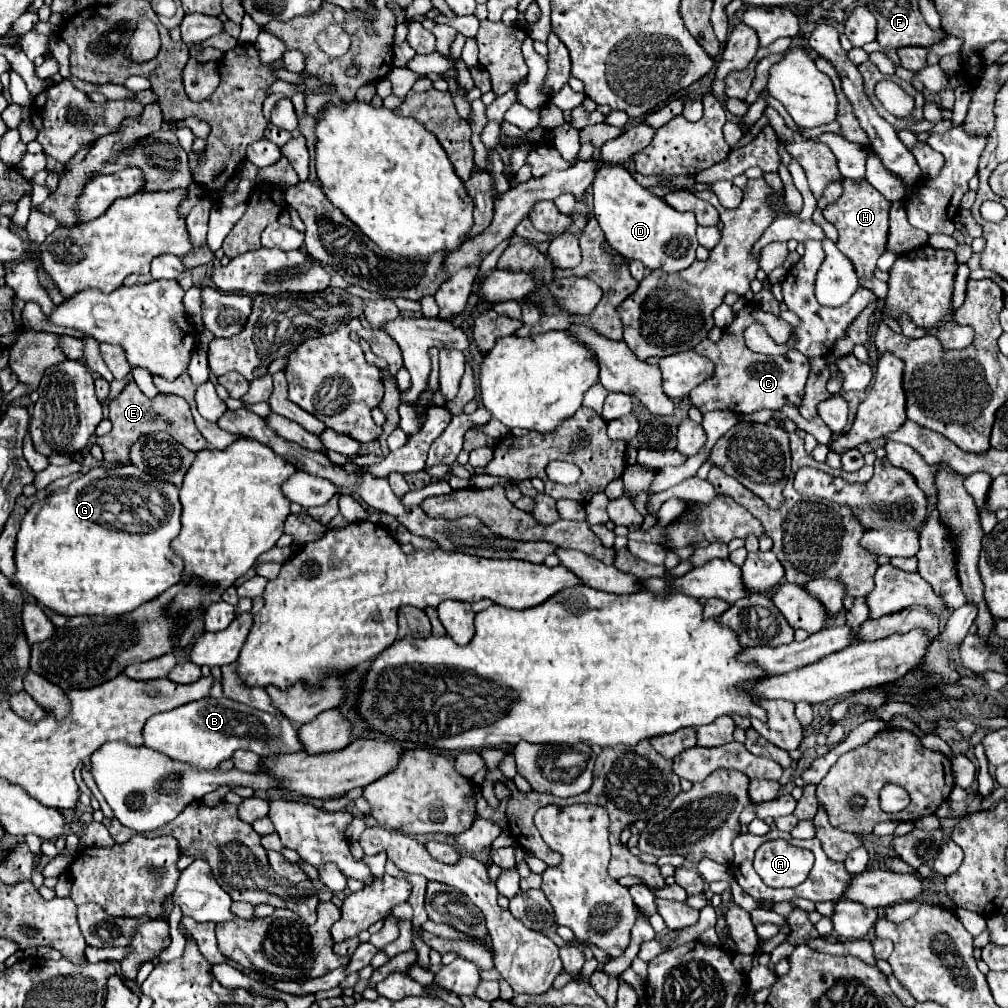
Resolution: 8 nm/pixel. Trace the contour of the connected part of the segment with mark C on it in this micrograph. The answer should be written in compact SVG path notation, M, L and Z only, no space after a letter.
M748 302L736 314L734 322L728 328L724 328L724 334L718 342L704 338L694 350L714 364L714 374L712 378L704 380L700 386L696 386L690 392L690 400L702 414L710 410L732 410L732 412L752 414L762 408L780 410L786 402L800 404L804 396L804 384L810 374L808 358L800 352L786 352L782 356L766 356L766 354L756 354L748 350L742 334L746 326L752 322L762 322L772 338L774 338L774 330L790 330L790 324L780 322L780 318L776 318L770 312L764 312L756 302Z

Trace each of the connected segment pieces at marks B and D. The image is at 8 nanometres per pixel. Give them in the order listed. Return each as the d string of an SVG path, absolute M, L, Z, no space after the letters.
M202 698L188 702L180 708L160 712L144 724L142 730L144 746L156 750L176 762L188 762L190 766L212 770L222 760L228 760L236 750L252 750L258 756L300 752L296 724L290 724L284 716L272 716L268 712L252 710L230 698Z
M606 164L598 170L594 188L594 216L606 234L606 240L628 260L640 260L646 268L662 268L664 272L684 270L696 260L696 216L678 212L664 198L640 186L624 166Z

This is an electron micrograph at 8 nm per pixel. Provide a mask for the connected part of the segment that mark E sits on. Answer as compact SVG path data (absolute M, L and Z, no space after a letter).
M130 380L126 388L120 392L120 396L110 402L110 422L112 422L110 434L98 438L98 446L104 452L104 460L110 466L128 464L132 444L136 444L142 434L148 434L154 430L166 430L176 442L180 442L192 452L200 452L208 448L208 442L204 442L204 436L196 430L190 406L188 402L184 402L184 398L176 398L172 394L158 394L156 398L148 398L144 392L140 392L134 380Z

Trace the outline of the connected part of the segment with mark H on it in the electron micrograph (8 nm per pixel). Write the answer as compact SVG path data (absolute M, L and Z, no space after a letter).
M842 180L842 196L824 208L824 218L838 228L838 250L846 254L854 268L858 270L858 278L874 278L876 260L886 250L888 238L888 210L890 202L866 180Z

